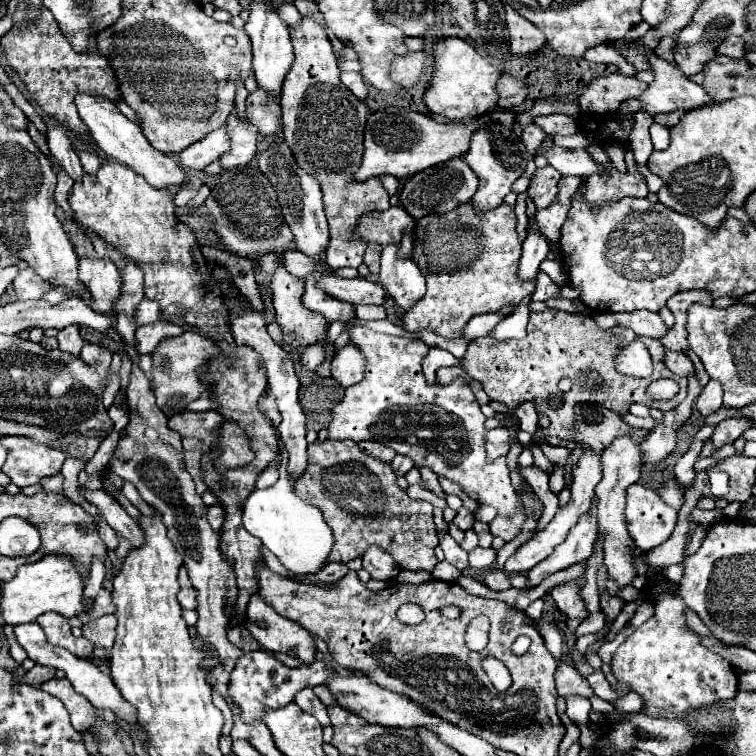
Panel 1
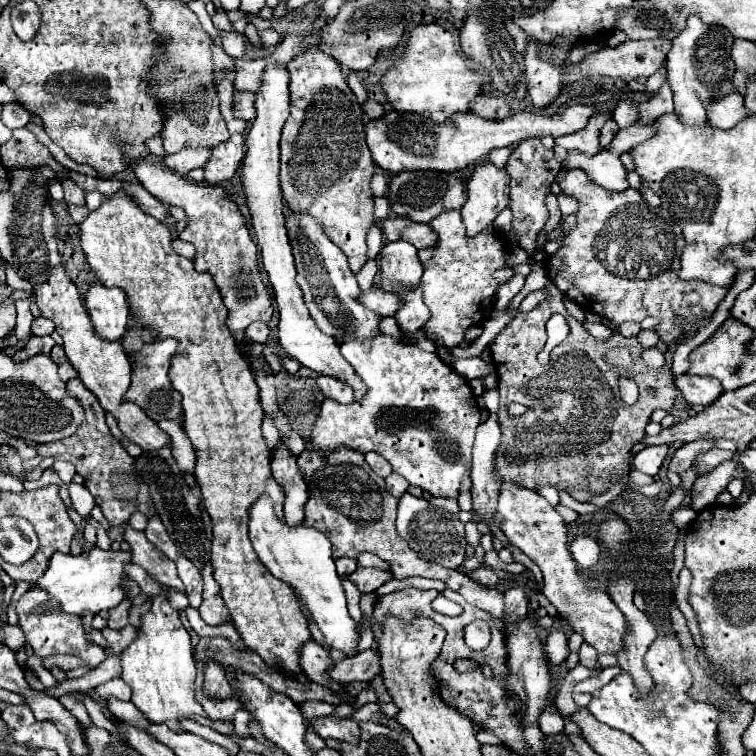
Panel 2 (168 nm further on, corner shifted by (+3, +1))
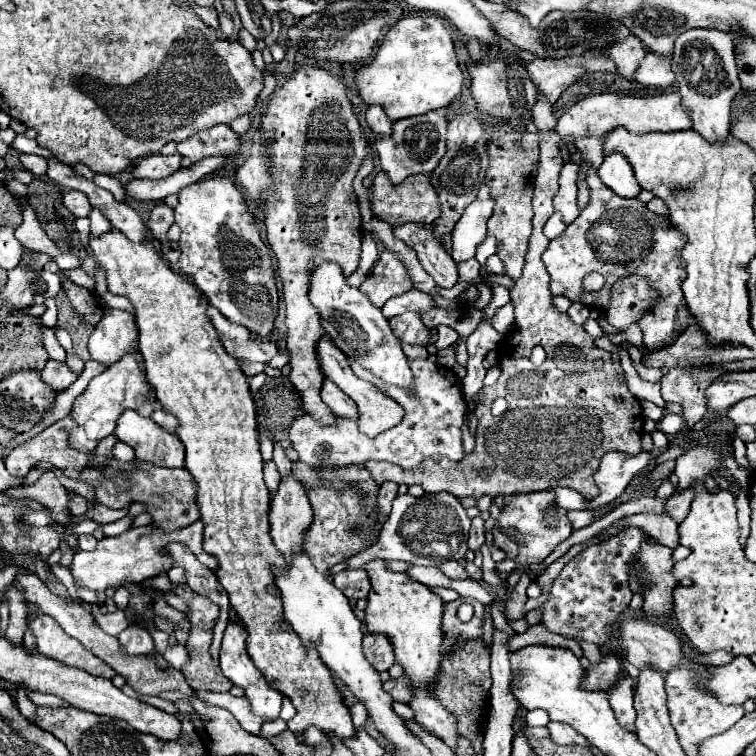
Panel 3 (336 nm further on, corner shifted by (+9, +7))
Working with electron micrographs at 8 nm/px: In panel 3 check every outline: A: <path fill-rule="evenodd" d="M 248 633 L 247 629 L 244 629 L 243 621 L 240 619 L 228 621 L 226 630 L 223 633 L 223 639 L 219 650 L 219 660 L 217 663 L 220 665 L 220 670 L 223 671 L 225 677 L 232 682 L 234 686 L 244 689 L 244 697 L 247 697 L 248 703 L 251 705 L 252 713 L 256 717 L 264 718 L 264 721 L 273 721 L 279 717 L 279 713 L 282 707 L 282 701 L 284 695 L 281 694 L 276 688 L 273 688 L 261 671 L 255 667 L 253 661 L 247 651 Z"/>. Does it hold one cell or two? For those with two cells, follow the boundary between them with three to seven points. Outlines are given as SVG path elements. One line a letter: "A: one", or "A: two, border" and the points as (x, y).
A: one

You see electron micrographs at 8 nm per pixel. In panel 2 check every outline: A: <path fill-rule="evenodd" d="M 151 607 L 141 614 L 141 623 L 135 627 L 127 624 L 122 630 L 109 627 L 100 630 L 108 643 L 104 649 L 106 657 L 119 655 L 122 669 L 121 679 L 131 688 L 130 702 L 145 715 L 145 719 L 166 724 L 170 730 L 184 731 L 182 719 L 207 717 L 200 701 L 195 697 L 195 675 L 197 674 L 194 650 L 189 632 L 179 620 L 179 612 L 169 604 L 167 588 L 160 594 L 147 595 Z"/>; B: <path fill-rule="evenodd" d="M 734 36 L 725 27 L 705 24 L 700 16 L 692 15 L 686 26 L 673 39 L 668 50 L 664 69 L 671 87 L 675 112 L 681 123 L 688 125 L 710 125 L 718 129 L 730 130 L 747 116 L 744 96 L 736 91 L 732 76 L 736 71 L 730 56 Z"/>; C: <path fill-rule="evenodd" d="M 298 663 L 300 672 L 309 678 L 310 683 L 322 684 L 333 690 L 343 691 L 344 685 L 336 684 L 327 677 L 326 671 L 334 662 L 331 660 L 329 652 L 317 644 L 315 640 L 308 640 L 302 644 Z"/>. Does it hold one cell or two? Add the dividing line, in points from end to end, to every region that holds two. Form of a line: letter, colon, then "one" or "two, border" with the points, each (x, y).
A: two, border (137, 627), (136, 635), (120, 654)
B: two, border (735, 91), (713, 98), (706, 104), (708, 124)
C: one

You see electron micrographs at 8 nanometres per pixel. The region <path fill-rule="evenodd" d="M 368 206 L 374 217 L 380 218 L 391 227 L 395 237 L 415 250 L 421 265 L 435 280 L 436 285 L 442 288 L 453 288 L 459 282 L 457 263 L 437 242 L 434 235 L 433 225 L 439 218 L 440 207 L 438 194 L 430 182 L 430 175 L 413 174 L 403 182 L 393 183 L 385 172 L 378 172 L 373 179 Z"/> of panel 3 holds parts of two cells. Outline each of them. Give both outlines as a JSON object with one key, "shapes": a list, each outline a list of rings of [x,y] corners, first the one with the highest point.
{"shapes":[[[[378,172],[373,179],[368,206],[373,216],[385,221],[389,227],[400,226],[403,223],[434,225],[440,215],[438,194],[430,182],[430,175],[425,174],[413,174],[403,182],[393,183],[385,172]]],[[[403,223],[391,227],[392,234],[417,253],[423,268],[442,288],[453,288],[459,282],[457,263],[437,242],[433,225]]]]}

